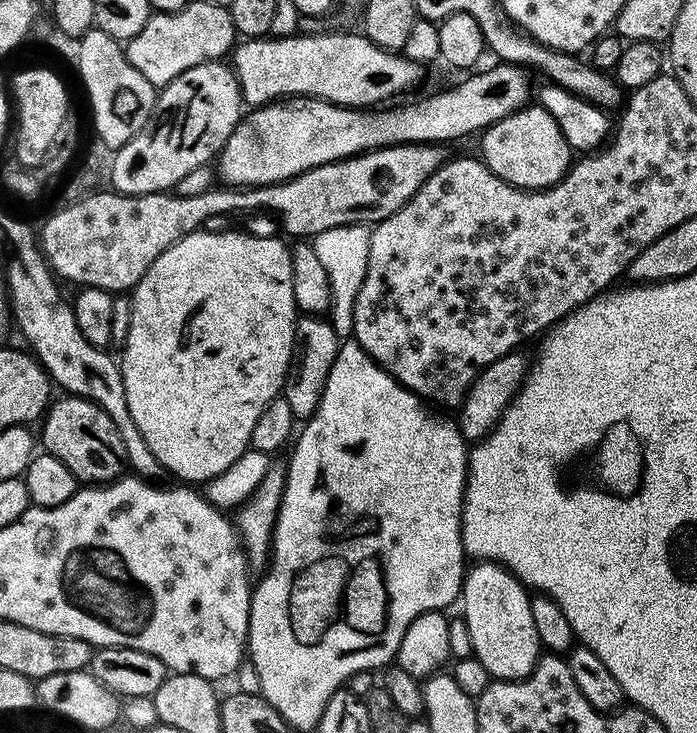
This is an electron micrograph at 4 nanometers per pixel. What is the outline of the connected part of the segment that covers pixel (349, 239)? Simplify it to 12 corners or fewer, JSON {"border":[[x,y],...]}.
{"border":[[331,228],[311,245],[330,278],[328,316],[349,339],[366,278],[369,229]]}

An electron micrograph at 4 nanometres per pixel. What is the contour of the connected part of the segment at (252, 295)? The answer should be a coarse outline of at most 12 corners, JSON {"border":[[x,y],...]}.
{"border":[[192,232],[119,361],[180,482],[249,451],[298,319],[279,235]]}

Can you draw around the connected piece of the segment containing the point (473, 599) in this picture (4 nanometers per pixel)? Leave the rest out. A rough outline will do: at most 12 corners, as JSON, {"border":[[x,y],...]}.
{"border":[[499,562],[467,569],[462,615],[493,680],[542,655],[530,592]]}

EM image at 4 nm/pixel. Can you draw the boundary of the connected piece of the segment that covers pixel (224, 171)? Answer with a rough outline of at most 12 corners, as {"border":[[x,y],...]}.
{"border":[[500,62],[414,104],[308,96],[241,117],[227,187],[277,184],[396,144],[479,133],[529,103]]}

